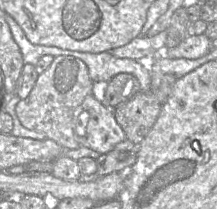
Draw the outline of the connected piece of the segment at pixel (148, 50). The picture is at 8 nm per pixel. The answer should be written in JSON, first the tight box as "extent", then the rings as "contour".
{"extent":[109,30,166,62],"contour":[[[166,30],[153,37],[138,36],[128,44],[109,50],[109,52],[117,58],[147,62],[164,51],[166,48],[166,38]]]}

